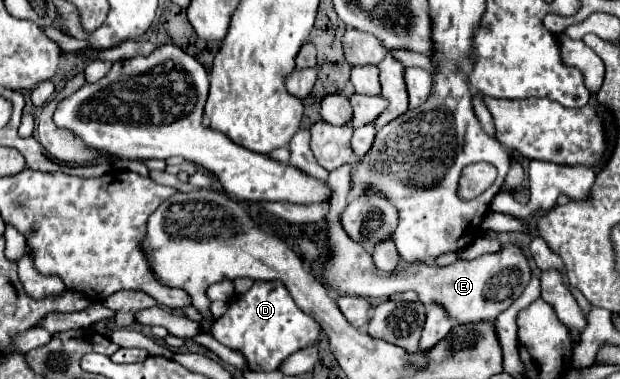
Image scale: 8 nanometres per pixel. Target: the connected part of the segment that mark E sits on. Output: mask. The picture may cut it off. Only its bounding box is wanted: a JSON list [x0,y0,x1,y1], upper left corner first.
[322,163,530,323]

